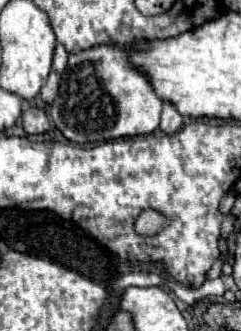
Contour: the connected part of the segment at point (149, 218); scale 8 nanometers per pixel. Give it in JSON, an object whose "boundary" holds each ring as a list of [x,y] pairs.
{"boundary":[[[144,212],[136,222],[136,232],[152,236],[160,232],[160,228],[164,228],[166,224],[168,224],[168,218],[160,216],[160,212]]]}

